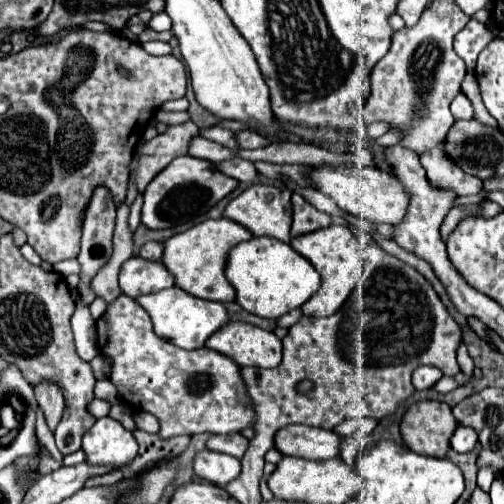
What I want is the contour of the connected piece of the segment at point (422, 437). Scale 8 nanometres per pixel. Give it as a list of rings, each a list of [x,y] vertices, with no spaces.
[[[419,400],[401,418],[401,436],[409,450],[445,458],[449,450],[449,438],[457,428],[457,420],[451,414],[451,408],[445,402],[437,400]]]

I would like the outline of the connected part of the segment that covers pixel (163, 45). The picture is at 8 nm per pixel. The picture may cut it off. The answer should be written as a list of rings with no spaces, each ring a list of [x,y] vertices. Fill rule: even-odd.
[[[161,40],[145,42],[143,48],[145,48],[149,54],[155,54],[155,56],[161,56],[161,54],[169,54],[169,52],[171,52],[171,46],[169,46],[167,42],[161,42]]]

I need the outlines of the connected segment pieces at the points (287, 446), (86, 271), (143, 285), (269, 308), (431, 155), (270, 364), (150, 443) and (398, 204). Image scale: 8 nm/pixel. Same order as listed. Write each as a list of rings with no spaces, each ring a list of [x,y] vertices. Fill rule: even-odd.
[[[293,424],[281,428],[273,444],[283,456],[325,460],[335,458],[339,454],[339,442],[341,436],[337,436],[331,430]]]
[[[99,186],[95,192],[93,192],[93,200],[85,212],[85,222],[83,222],[83,238],[81,238],[81,252],[77,256],[79,260],[79,266],[81,266],[81,274],[79,274],[79,300],[83,304],[91,304],[95,300],[95,294],[91,290],[91,280],[93,276],[97,274],[97,270],[101,266],[107,264],[107,260],[111,258],[111,252],[113,252],[113,244],[111,244],[111,236],[113,236],[113,228],[115,228],[115,204],[113,204],[113,198],[109,196],[109,190]]]
[[[133,256],[119,270],[119,286],[123,294],[135,298],[141,294],[151,294],[163,288],[171,288],[173,276],[161,262]]]
[[[253,236],[231,248],[227,254],[225,276],[237,292],[237,304],[243,310],[269,320],[277,320],[289,310],[303,306],[303,302],[319,290],[317,270],[289,244],[271,236]]]
[[[437,144],[427,154],[421,154],[421,166],[429,176],[429,184],[445,190],[453,190],[457,196],[469,196],[485,192],[483,182],[475,176],[467,176],[453,160],[443,152],[445,146]]]
[[[227,322],[205,346],[229,356],[237,366],[275,368],[281,364],[281,340],[247,322]]]
[[[135,430],[133,436],[139,442],[139,454],[129,464],[129,468],[127,468],[129,474],[141,474],[141,470],[145,470],[145,466],[153,466],[153,462],[163,462],[165,458],[179,456],[191,440],[187,436],[161,438],[157,434],[147,434],[143,430]]]
[[[339,166],[339,168],[313,168],[311,180],[319,186],[319,190],[331,196],[337,206],[345,212],[361,216],[371,224],[391,224],[397,226],[407,214],[409,208],[409,192],[401,182],[379,168],[355,168],[355,166]]]

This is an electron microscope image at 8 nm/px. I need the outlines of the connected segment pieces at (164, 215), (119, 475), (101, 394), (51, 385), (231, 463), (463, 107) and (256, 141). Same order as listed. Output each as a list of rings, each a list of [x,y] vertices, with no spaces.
[[[193,156],[175,158],[161,174],[157,174],[143,194],[141,224],[149,230],[173,228],[181,222],[199,222],[207,210],[211,210],[221,198],[237,188],[237,180],[213,170],[207,160]]]
[[[116,470],[101,476],[95,476],[95,478],[89,478],[89,480],[87,480],[87,484],[85,484],[85,487],[112,485],[121,481],[123,478],[124,478],[123,471]]]
[[[99,380],[95,384],[95,398],[101,398],[101,400],[107,400],[109,404],[121,404],[121,396],[117,394],[117,388],[109,382],[109,380]]]
[[[39,382],[37,386],[33,386],[33,390],[37,390],[37,402],[45,412],[49,428],[55,430],[61,420],[61,414],[65,410],[61,386],[57,386],[57,382]]]
[[[203,450],[193,458],[193,472],[199,478],[223,488],[241,474],[241,462],[221,452]]]
[[[459,92],[457,98],[453,98],[451,114],[453,114],[455,120],[469,120],[469,118],[473,118],[473,106],[471,106],[469,98],[465,98],[463,92]]]
[[[249,130],[239,132],[239,134],[237,134],[237,140],[239,140],[239,146],[241,146],[241,148],[245,148],[245,150],[263,148],[263,146],[267,146],[267,144],[269,144],[263,136],[259,136],[259,134],[255,134],[255,132],[249,132]]]

